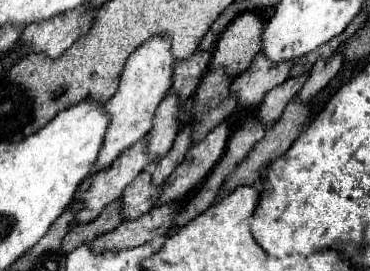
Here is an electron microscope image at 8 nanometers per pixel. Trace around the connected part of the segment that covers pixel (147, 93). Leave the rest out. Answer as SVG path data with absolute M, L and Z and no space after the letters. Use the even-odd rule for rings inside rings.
M153 35L141 47L137 47L135 53L127 59L119 89L107 101L111 127L107 129L103 151L99 153L99 159L95 161L95 167L91 169L91 173L103 167L103 163L111 163L111 159L115 159L115 155L119 155L123 147L131 147L131 143L147 135L147 131L153 127L153 117L161 99L169 93L173 85L173 65L175 65L175 57L171 55L171 39L167 35Z

